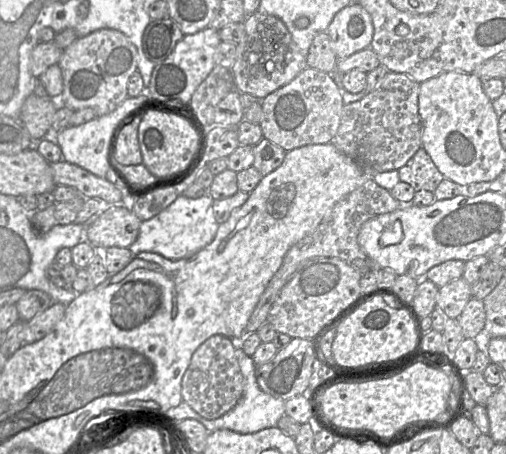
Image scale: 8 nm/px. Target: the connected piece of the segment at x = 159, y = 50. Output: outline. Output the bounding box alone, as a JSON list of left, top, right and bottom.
[143,17,183,62]

